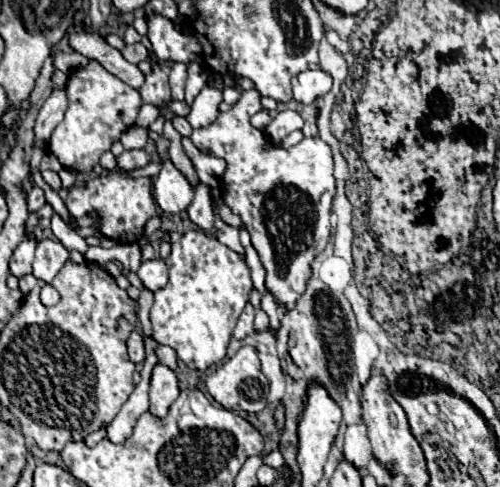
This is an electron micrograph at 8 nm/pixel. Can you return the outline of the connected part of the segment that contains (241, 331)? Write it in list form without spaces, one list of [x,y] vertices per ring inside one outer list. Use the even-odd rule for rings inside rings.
[[[247,304],[245,310],[243,310],[243,314],[239,316],[237,328],[235,328],[235,332],[233,332],[233,336],[235,336],[237,340],[243,340],[243,338],[247,338],[247,336],[251,336],[251,334],[255,332],[255,330],[253,330],[253,318],[255,318],[255,308],[253,308],[251,304]]]

